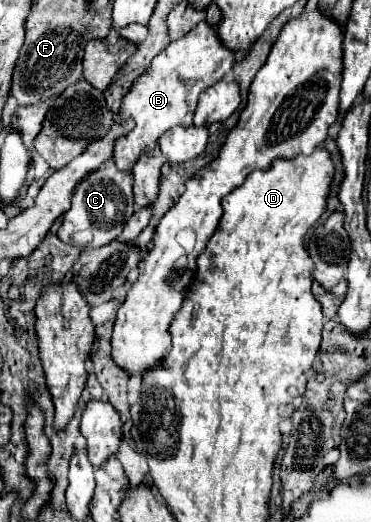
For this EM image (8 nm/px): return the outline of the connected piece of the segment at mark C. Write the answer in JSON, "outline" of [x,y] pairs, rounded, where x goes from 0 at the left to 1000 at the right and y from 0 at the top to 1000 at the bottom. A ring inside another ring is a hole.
{"outline":[[[288,308],[261,328],[240,331],[202,358],[202,370],[191,381],[191,400],[170,408],[170,427],[154,443],[154,454],[170,466],[186,466],[202,450],[229,450],[229,458],[218,462],[218,469],[229,469],[229,473],[278,473],[278,469],[294,469],[315,454],[321,454],[321,462],[358,462],[396,435],[396,427],[407,420],[407,400],[385,397],[358,408],[353,354],[358,354],[353,331],[321,328],[305,308]],[[348,416],[353,416],[353,423],[348,423]]]}

